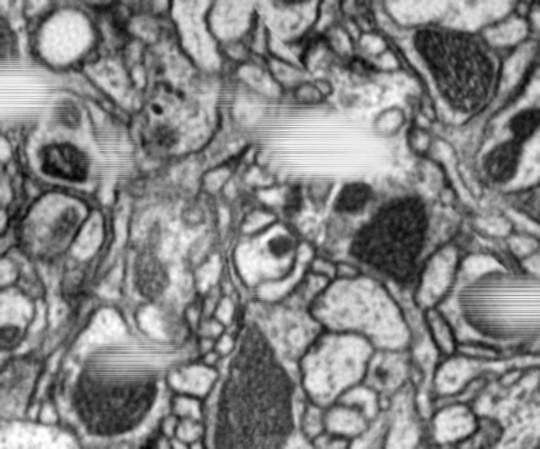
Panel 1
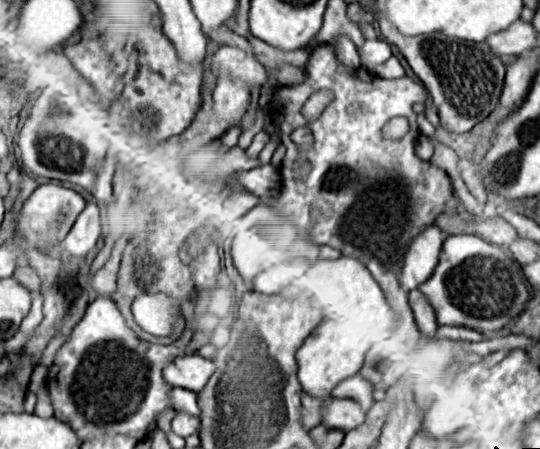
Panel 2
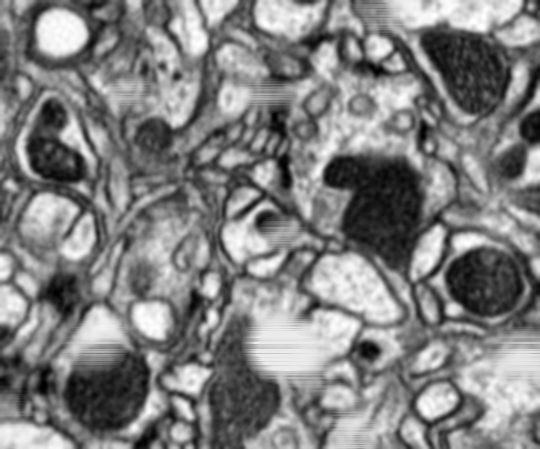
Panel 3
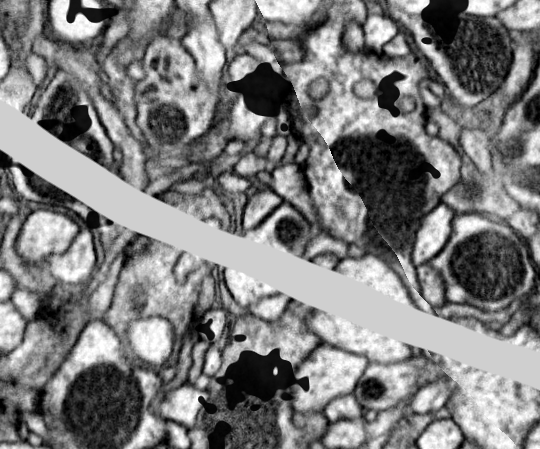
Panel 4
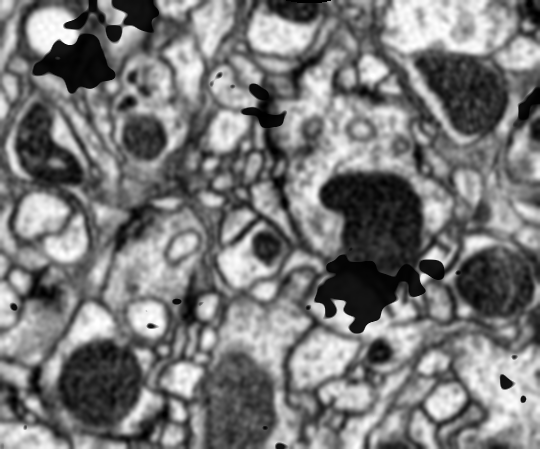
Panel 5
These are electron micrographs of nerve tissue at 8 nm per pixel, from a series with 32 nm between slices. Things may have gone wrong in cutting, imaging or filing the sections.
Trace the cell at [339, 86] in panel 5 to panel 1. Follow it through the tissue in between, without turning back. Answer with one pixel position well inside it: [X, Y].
[338, 39]

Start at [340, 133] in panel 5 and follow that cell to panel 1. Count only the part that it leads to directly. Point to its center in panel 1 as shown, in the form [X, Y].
[386, 216]

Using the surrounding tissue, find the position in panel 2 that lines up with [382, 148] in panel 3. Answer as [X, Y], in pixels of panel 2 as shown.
[379, 154]

